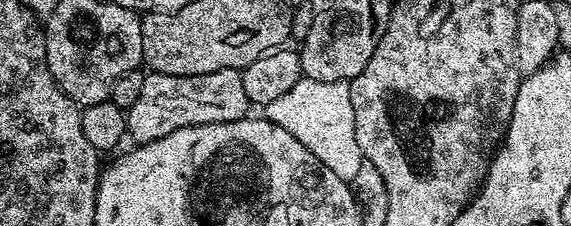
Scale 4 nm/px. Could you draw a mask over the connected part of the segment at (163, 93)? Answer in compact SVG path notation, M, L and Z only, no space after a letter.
M235 68L214 70L201 76L167 76L154 72L145 75L134 106L126 109L127 135L133 136L136 144L149 144L186 126L241 120L249 115L248 111L246 90L242 87L240 72Z

